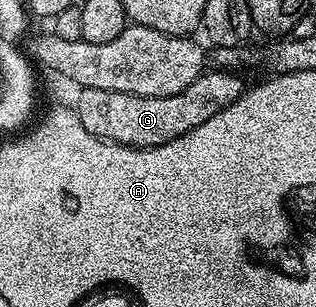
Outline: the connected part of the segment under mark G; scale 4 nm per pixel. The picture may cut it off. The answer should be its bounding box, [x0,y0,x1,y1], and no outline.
[75,69,242,147]

